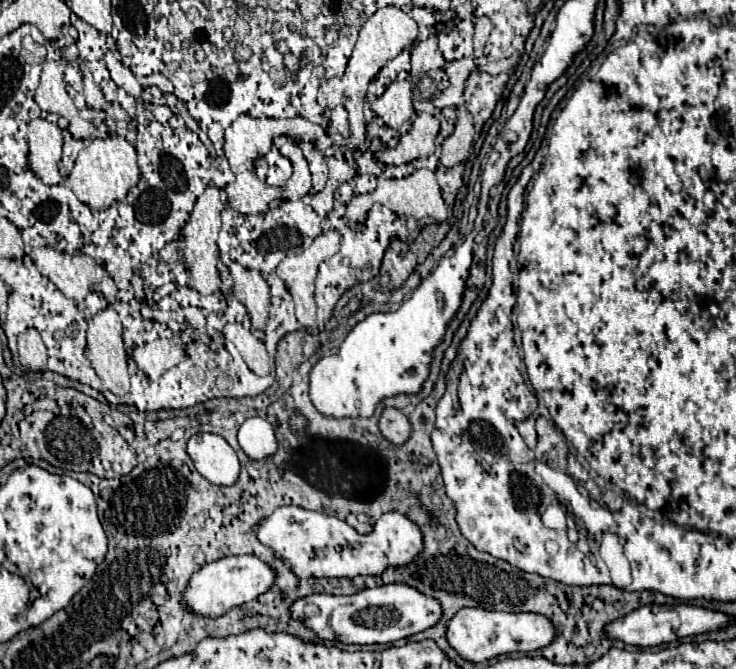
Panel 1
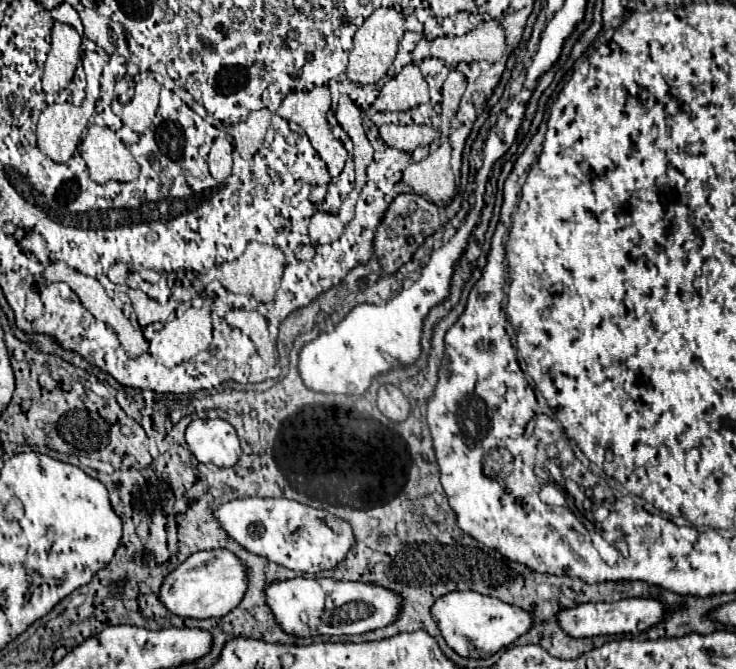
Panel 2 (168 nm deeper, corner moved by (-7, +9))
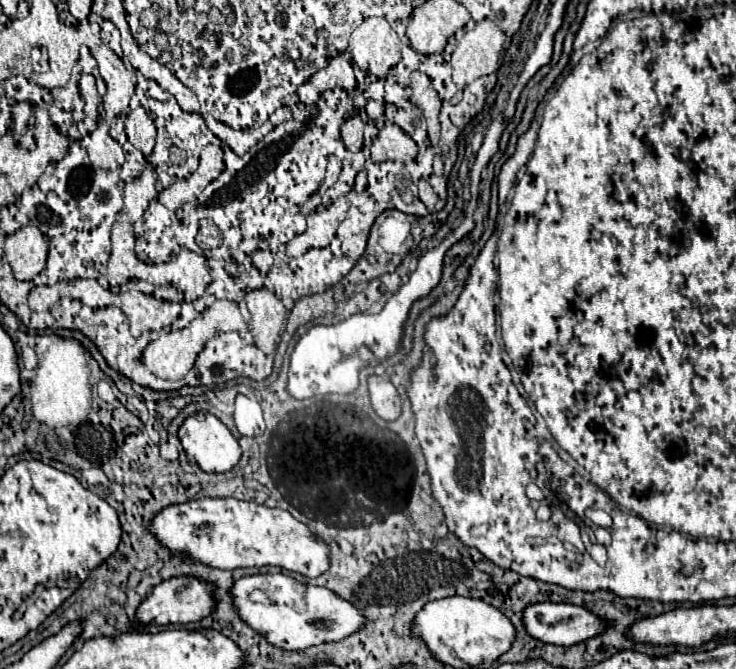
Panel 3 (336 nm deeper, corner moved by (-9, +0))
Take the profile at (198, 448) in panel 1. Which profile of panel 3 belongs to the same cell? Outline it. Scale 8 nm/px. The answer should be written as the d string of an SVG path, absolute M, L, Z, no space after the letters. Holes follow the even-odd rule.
M193 414L179 428L179 440L203 472L229 472L241 460L241 446L211 414Z

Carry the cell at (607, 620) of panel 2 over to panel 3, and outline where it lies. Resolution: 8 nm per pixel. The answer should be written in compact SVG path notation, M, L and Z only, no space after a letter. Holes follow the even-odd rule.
M553 602L533 604L523 612L523 622L525 622L527 632L535 640L557 644L557 646L573 646L579 642L587 642L587 640L603 634L603 630L607 630L607 622L603 622L603 618L599 618L597 614L591 614L591 610L587 610L583 606L575 606L575 604L553 604Z

